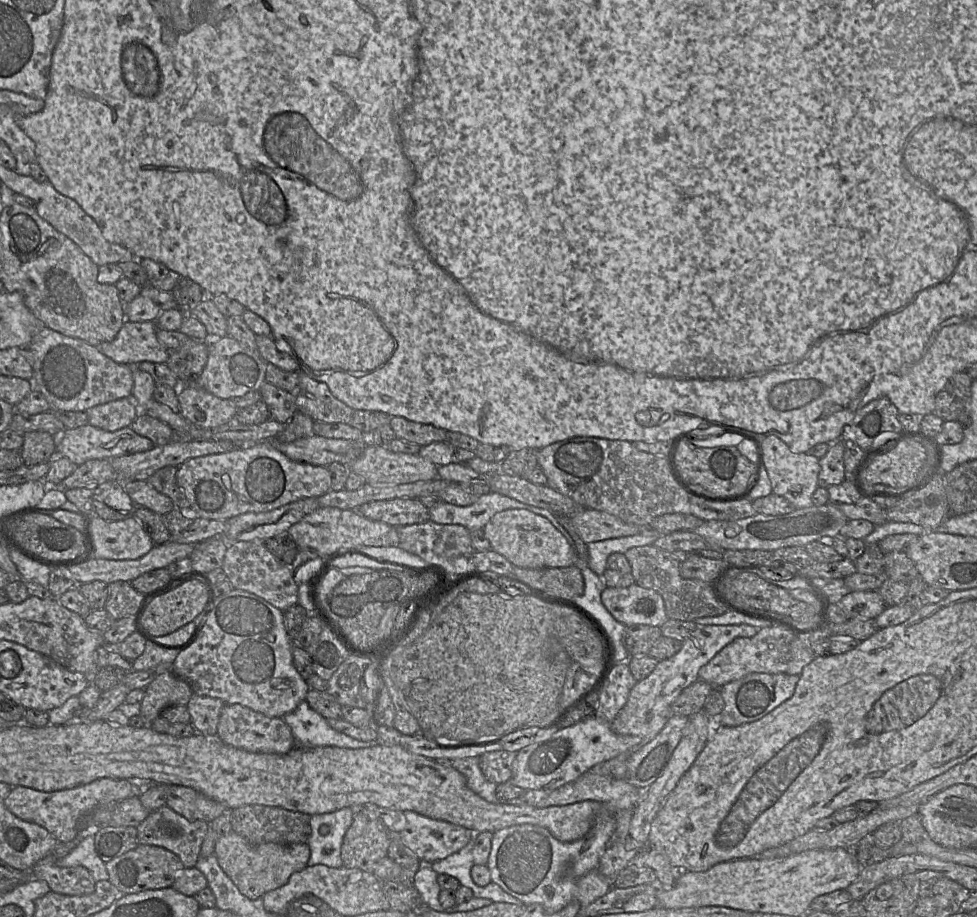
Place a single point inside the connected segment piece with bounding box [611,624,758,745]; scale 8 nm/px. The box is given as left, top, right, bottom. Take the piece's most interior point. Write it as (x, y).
(648, 708)

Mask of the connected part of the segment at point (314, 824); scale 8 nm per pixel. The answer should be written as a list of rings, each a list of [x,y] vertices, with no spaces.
[[[345,807],[334,812],[310,816],[311,832],[307,840],[310,857],[307,866],[317,864],[331,868],[343,865],[341,846],[350,828],[356,808]]]

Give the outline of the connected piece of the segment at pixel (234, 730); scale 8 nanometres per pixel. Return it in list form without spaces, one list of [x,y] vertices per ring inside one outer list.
[[[240,704],[223,706],[217,736],[225,744],[251,753],[286,754],[296,746],[291,729],[282,718],[268,717]]]

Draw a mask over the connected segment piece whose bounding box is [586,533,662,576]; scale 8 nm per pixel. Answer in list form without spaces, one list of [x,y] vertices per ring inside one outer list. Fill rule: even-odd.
[[[642,533],[586,544],[588,566],[597,575],[603,576],[607,569],[608,557],[612,553],[625,554],[633,547],[653,545],[654,541],[660,536],[662,535],[659,533]]]

